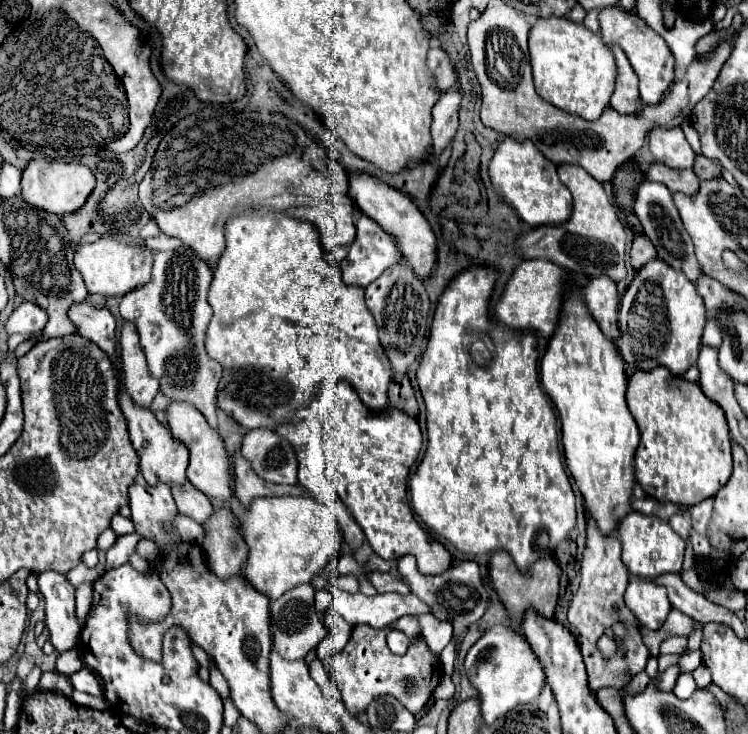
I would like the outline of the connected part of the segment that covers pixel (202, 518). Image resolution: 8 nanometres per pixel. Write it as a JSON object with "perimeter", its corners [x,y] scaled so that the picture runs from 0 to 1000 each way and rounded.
{"perimeter":[[[255,658],[247,661],[229,661],[229,672],[231,680],[237,685],[237,693],[261,707],[263,713],[274,713],[279,707],[279,702],[285,699],[282,691],[282,680],[274,677],[274,672],[269,672],[263,663],[258,663]]]}

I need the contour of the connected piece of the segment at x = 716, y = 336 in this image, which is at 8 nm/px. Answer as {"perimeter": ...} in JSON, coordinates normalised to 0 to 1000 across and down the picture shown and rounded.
{"perimeter":[[[956,429],[945,435],[943,440],[943,451],[940,451],[940,470],[953,470],[953,473],[961,473],[967,465],[967,456],[964,456],[964,446],[959,443],[956,437]]]}

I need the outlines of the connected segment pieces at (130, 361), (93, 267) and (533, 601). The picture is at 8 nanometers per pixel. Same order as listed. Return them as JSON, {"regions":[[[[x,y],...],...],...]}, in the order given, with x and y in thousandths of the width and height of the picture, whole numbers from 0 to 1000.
{"regions":[[[[164,440],[159,470],[162,470],[170,533],[183,552],[189,549],[191,554],[197,554],[213,533],[213,516],[207,516],[199,508],[194,481],[186,470],[186,456],[178,440]]],[[[135,323],[132,328],[116,331],[103,339],[100,364],[111,375],[111,383],[119,399],[135,399],[138,405],[167,402],[194,388],[202,380],[205,345],[197,337],[180,337],[151,323]]],[[[667,748],[662,756],[656,756],[654,781],[659,789],[659,800],[662,800],[664,811],[670,813],[670,819],[686,846],[697,846],[702,827],[713,827],[718,835],[723,835],[729,841],[739,841],[742,824],[745,824],[745,808],[747,808],[747,781],[750,781],[747,770],[739,759],[729,759],[729,762],[718,764],[718,770],[713,770],[713,775],[707,775],[707,781],[697,781],[691,775],[691,770],[686,770],[686,762],[680,759],[680,753]]]]}

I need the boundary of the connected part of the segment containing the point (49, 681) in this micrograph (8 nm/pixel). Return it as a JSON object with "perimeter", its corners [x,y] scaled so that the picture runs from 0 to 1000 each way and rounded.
{"perimeter":[[[57,917],[49,941],[74,941],[74,944],[84,944],[84,947],[95,950],[98,936],[95,936],[92,925],[82,917]]]}

